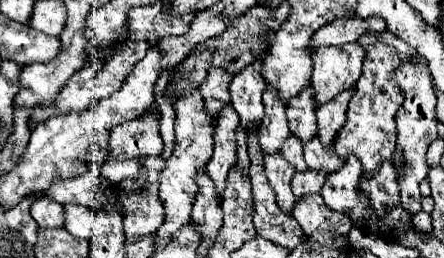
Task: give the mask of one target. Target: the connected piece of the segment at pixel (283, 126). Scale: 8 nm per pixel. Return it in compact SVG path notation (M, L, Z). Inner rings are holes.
M267 89L263 93L265 103L265 117L257 129L259 133L259 147L261 153L279 153L283 141L291 137L287 127L287 115L285 115L285 103L277 99L273 89Z

